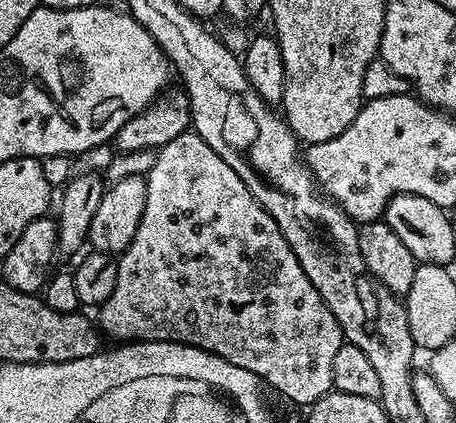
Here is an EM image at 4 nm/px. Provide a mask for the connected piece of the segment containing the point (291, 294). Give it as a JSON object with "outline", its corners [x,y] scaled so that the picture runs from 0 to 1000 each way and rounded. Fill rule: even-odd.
{"outline":[[[406,310],[390,317],[373,338],[349,345],[342,362],[342,383],[336,400],[320,416],[325,449],[320,452],[320,499],[311,499],[311,527],[303,527],[303,546],[294,546],[294,565],[261,600],[257,615],[257,669],[250,674],[248,695],[241,697],[215,726],[219,742],[208,742],[206,759],[217,785],[230,799],[248,797],[254,811],[287,811],[292,806],[406,806],[410,816],[432,816],[487,839],[504,858],[548,877],[559,891],[568,891],[581,913],[607,920],[632,948],[649,957],[680,962],[706,934],[730,927],[726,887],[730,879],[732,839],[739,837],[746,816],[757,809],[754,785],[746,780],[741,754],[715,726],[706,697],[680,669],[671,641],[654,622],[636,574],[618,556],[610,527],[599,513],[557,470],[557,461],[531,433],[531,423],[513,404],[509,381],[485,355],[461,348],[452,329],[443,329],[425,310]]]}

